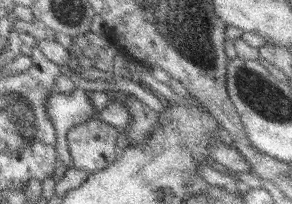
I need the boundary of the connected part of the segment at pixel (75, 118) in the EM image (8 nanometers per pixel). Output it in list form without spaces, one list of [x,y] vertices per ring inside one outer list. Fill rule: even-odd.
[[[75,88],[69,94],[54,92],[45,100],[45,111],[55,128],[54,151],[66,169],[73,166],[72,158],[68,154],[66,132],[90,119],[96,110],[92,107],[88,94],[88,91]]]

